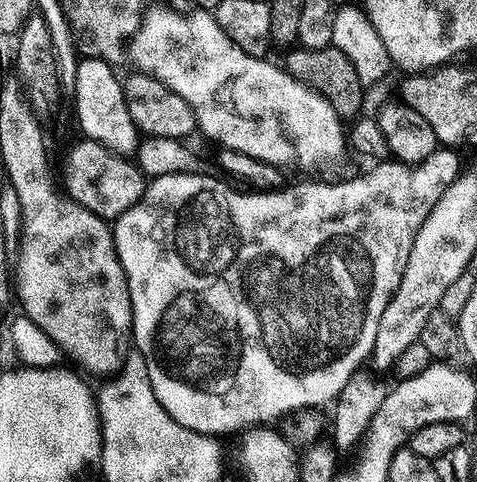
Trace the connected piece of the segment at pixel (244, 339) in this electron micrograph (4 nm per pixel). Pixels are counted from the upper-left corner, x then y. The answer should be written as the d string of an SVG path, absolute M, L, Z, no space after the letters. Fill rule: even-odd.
M441 146L423 163L412 167L400 162L377 162L370 172L341 180L338 184L297 184L294 188L287 186L276 192L236 192L231 185L224 184L224 179L195 173L166 174L150 179L139 202L135 202L135 206L131 206L131 210L118 220L112 221L111 231L113 248L117 251L129 287L133 311L131 340L136 351L146 359L151 390L155 390L155 398L159 398L163 410L167 410L179 426L217 438L220 432L236 433L246 426L268 425L276 416L284 417L295 408L317 410L320 404L332 405L343 386L347 386L349 379L364 365L361 363L372 357L379 318L383 318L383 310L387 310L387 302L391 302L399 286L399 278L403 278L415 234L419 234L419 226L423 226L435 202L439 202L443 190L459 174L457 156L453 152L456 151Z

